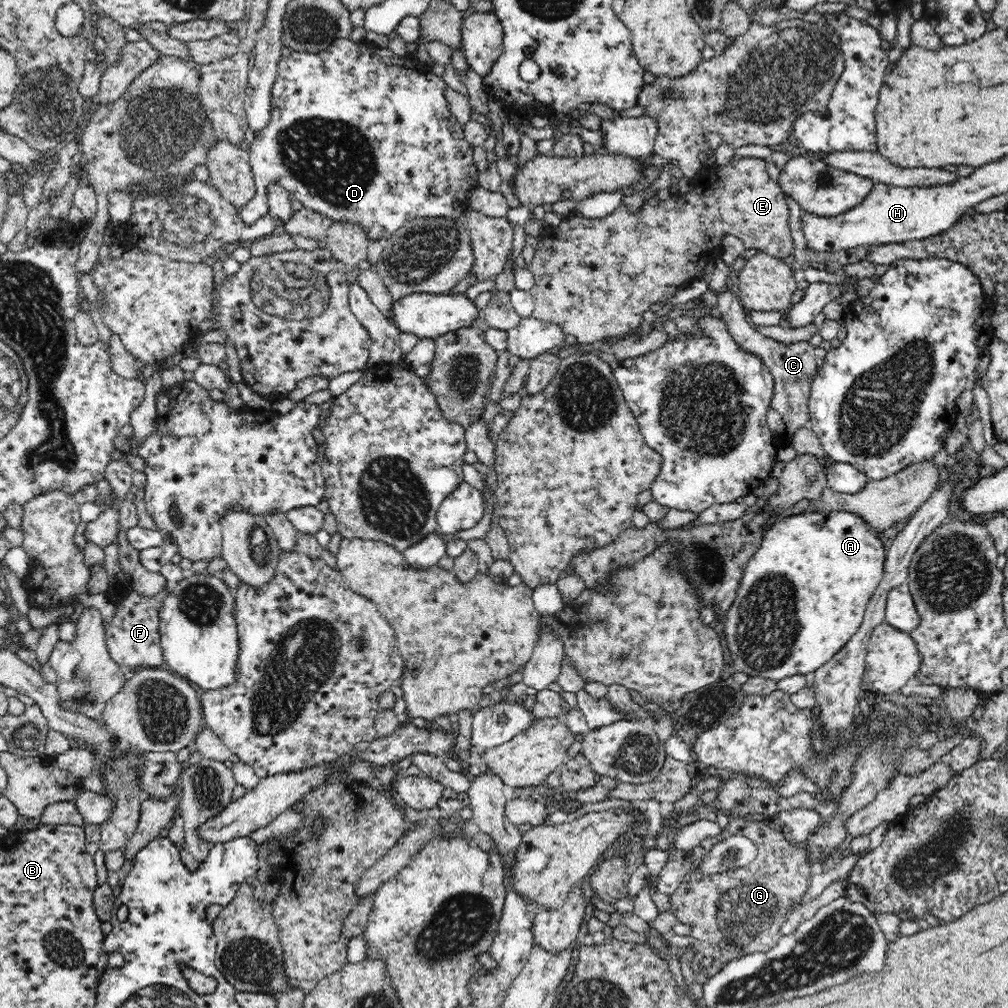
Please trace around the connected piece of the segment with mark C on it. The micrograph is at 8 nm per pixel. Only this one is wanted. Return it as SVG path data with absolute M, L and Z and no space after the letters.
M734 289L718 294L718 308L721 313L720 318L726 323L726 328L736 345L746 353L760 357L766 369L770 371L775 383L774 394L767 412L767 424L778 446L790 446L794 432L810 422L811 384L819 367L816 364L816 341L778 342L764 336L746 321L747 309L740 304Z

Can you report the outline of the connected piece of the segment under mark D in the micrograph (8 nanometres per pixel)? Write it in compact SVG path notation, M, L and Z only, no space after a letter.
M347 38L336 39L326 50L319 53L292 51L290 56L282 57L278 63L278 72L274 81L271 94L271 117L262 134L255 138L250 146L250 165L256 182L256 194L254 200L250 200L239 216L242 224L252 226L262 216L269 214L266 189L271 183L280 183L292 196L302 203L306 209L318 212L335 222L346 222L360 225L366 233L369 241L384 242L393 232L396 232L406 222L414 218L450 218L457 222L464 221L465 214L469 210L469 192L480 187L479 170L474 163L473 147L466 141L464 124L461 124L456 115L449 109L448 101L444 96L444 90L448 85L440 75L432 73L431 68L417 58L396 54L389 45L381 47L365 40L361 43L353 42Z

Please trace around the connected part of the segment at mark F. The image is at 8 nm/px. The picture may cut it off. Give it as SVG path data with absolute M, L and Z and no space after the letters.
M130 583L120 584L113 590L111 601L114 604L114 617L110 622L104 620L105 639L109 656L122 669L129 667L161 668L165 667L160 633L160 612L168 591L166 586L151 596L133 590Z

